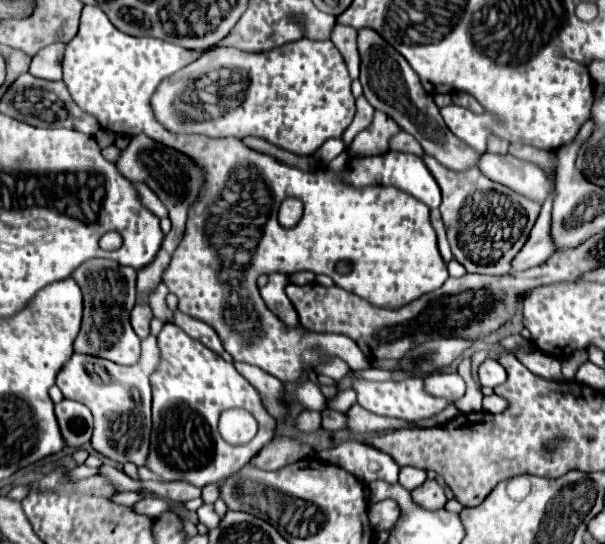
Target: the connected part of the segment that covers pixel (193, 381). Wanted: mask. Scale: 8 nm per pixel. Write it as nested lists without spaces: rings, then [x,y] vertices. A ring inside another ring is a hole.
[[[164,323],[158,335],[158,349],[160,363],[150,375],[154,427],[148,469],[158,473],[162,481],[186,481],[196,487],[220,483],[224,477],[242,469],[274,437],[276,421],[262,407],[258,391],[234,369],[232,363],[226,363],[200,341],[188,337],[174,323]],[[230,407],[242,407],[258,421],[258,433],[246,445],[230,445],[218,433],[218,417]]]

